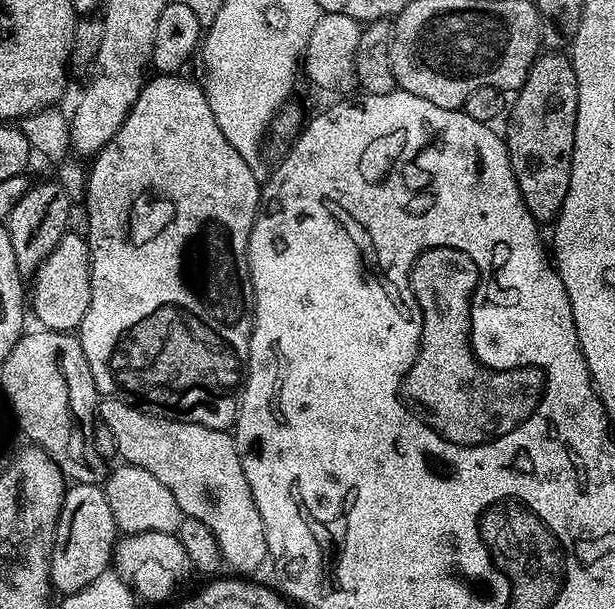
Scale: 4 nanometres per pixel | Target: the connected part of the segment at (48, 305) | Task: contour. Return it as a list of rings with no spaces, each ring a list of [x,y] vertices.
[[[74,230],[60,238],[56,250],[44,258],[38,272],[32,277],[34,289],[29,289],[28,304],[32,316],[39,320],[43,329],[52,332],[73,333],[82,325],[84,314],[88,314],[90,301],[90,252],[85,235],[77,236]]]

